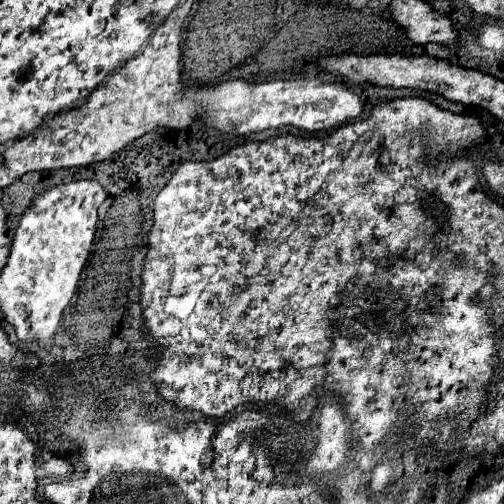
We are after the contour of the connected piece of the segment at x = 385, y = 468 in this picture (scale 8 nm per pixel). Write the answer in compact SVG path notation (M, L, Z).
M381 464L373 470L373 480L371 480L371 490L373 492L381 492L385 488L389 488L391 482L391 464Z

